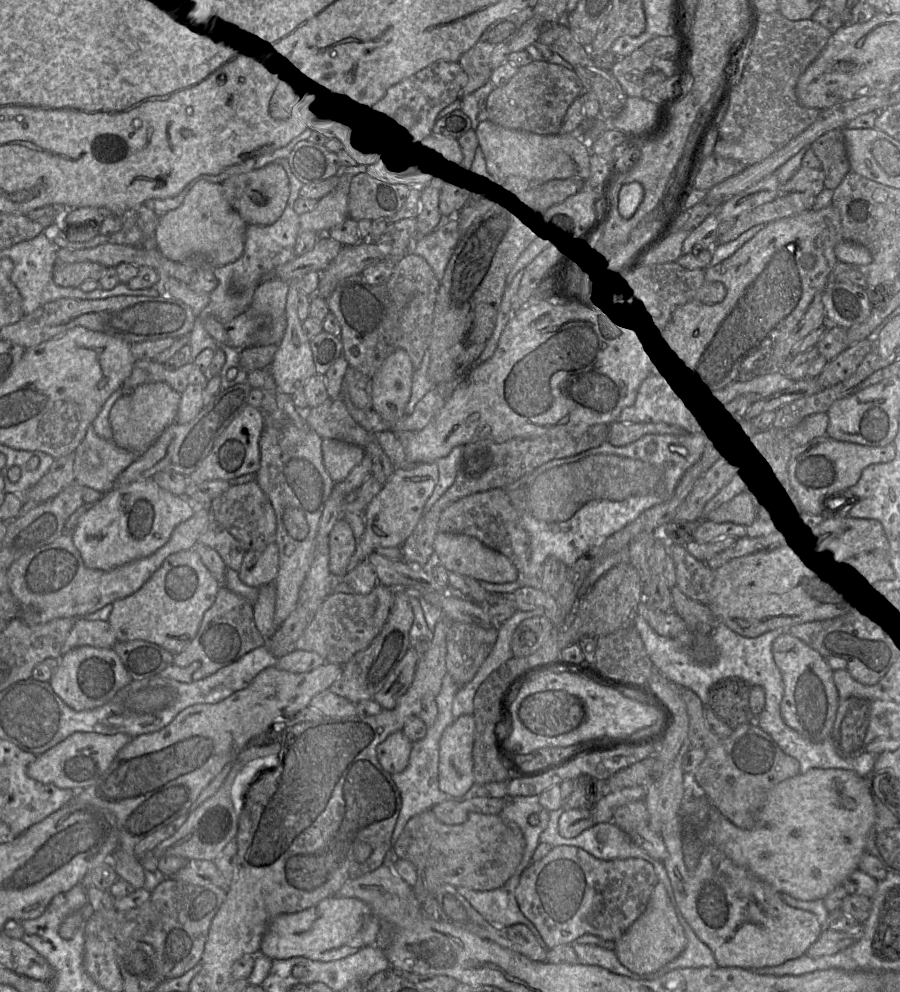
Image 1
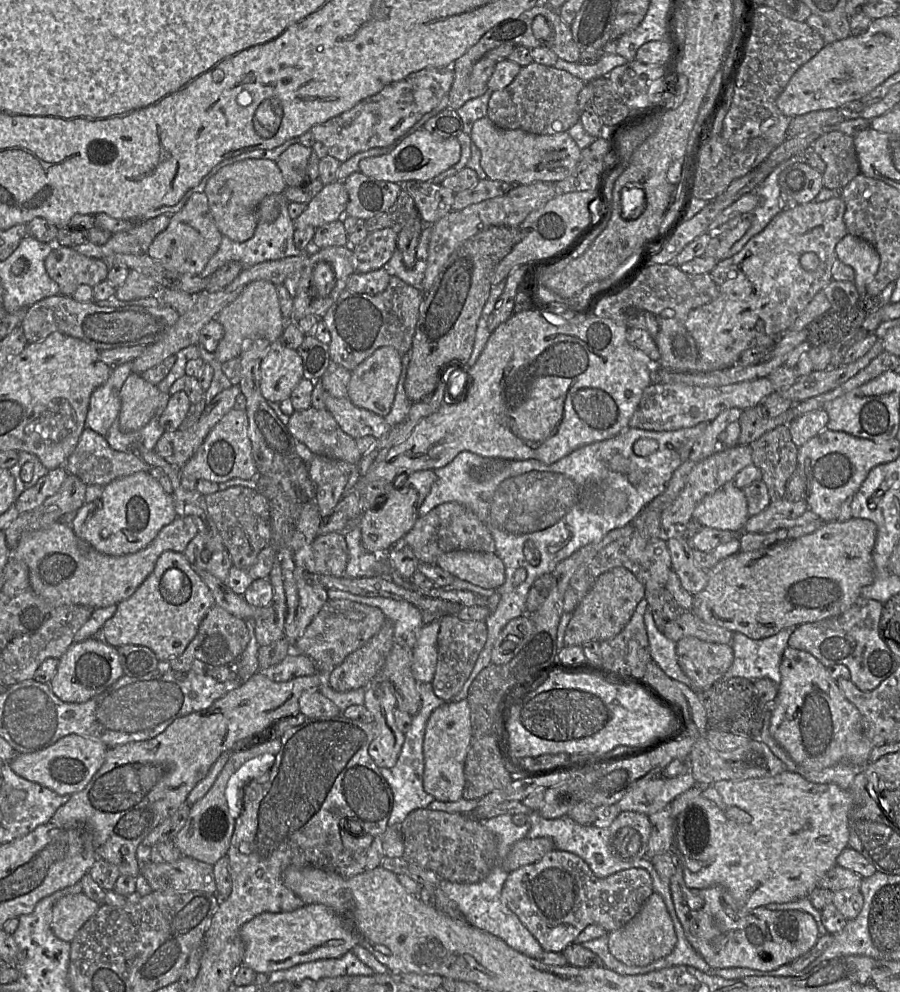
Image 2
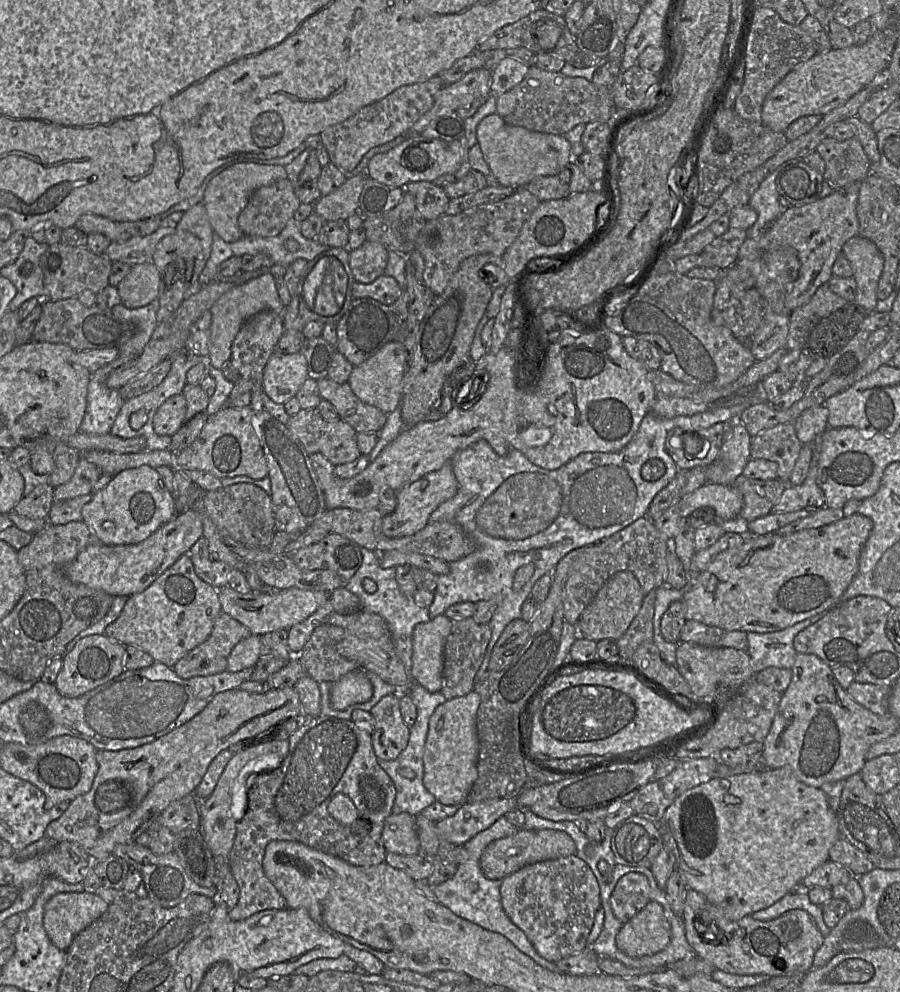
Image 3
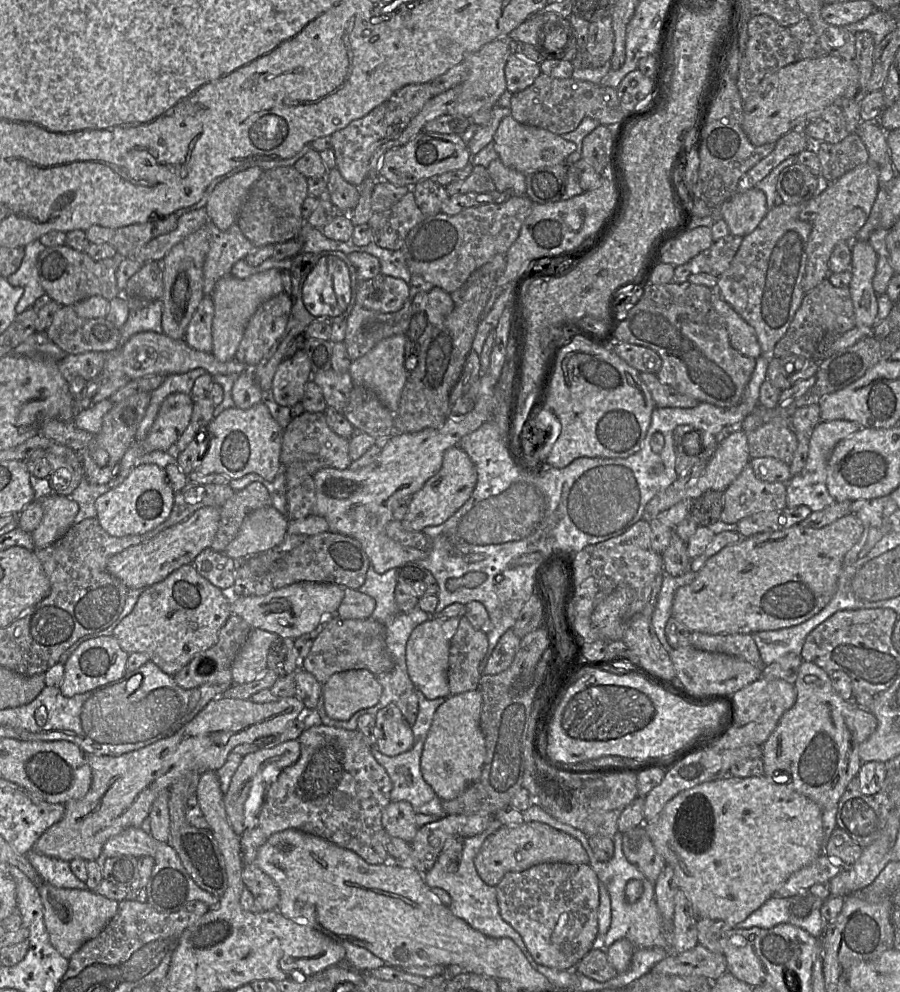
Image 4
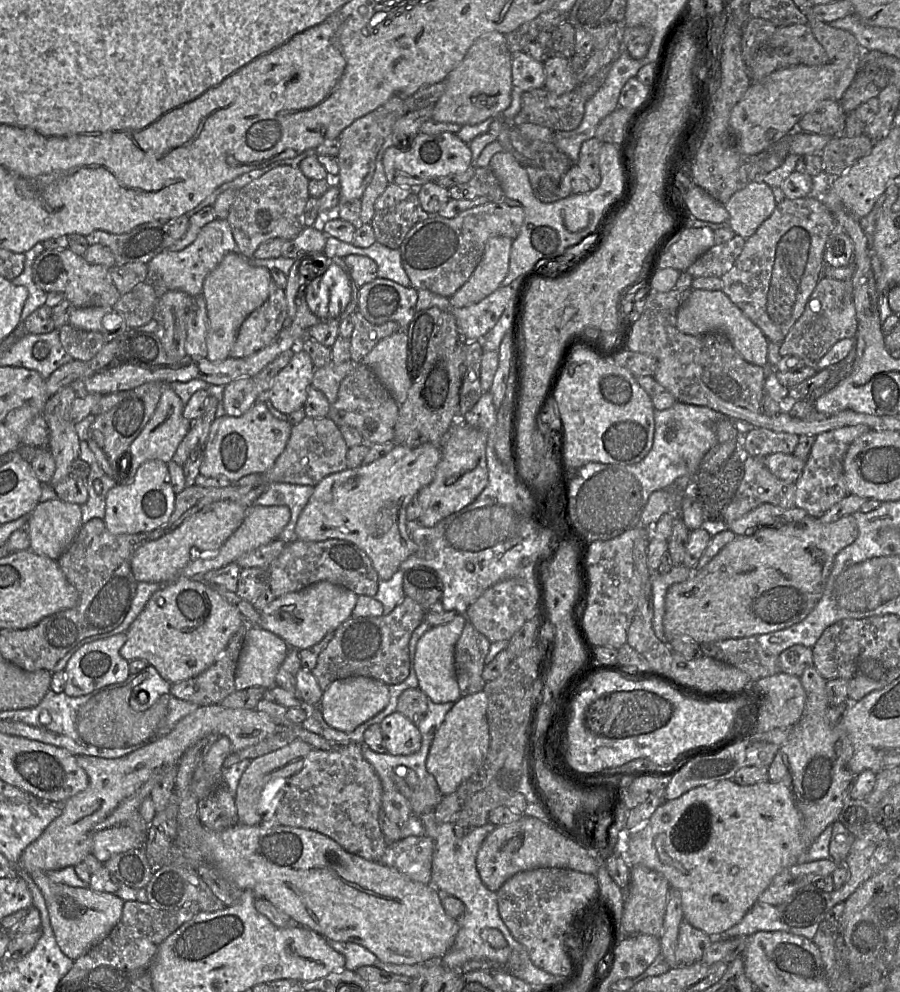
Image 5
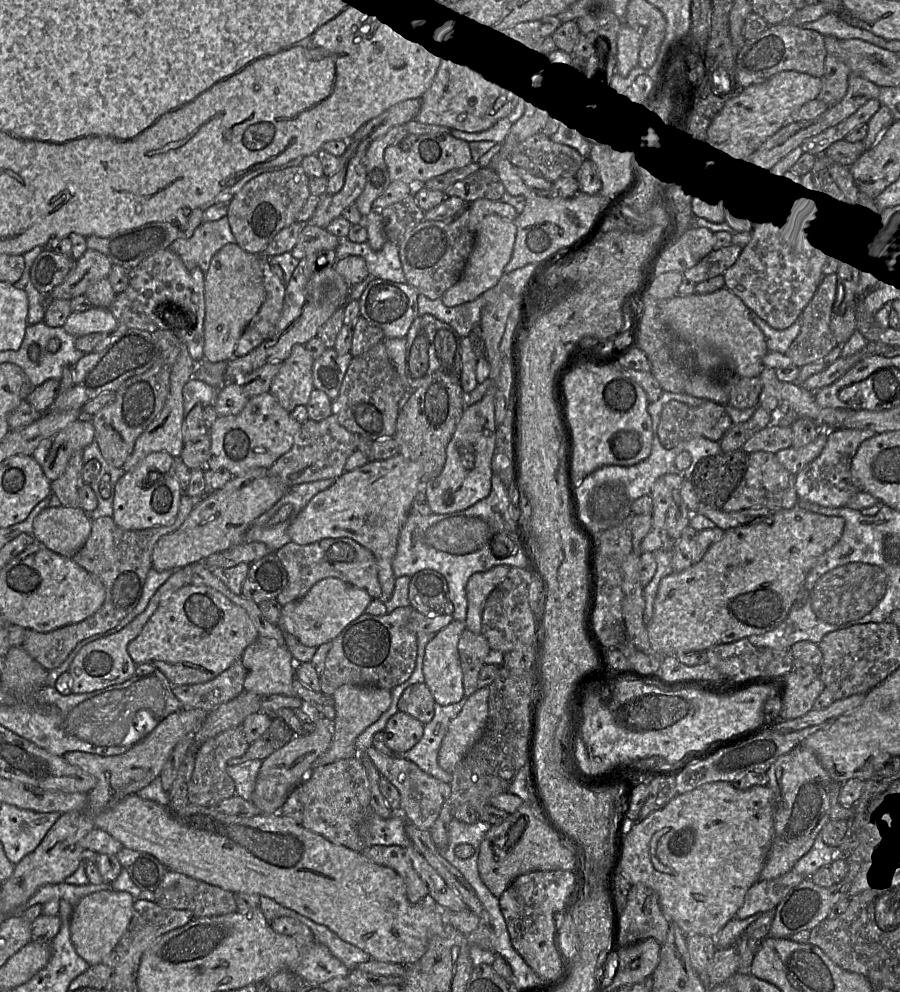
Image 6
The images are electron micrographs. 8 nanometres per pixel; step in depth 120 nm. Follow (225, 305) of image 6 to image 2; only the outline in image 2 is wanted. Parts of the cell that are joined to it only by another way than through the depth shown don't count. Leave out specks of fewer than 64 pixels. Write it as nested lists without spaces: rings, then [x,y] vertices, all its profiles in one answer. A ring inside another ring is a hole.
[[[254,281],[220,311],[217,319],[224,328],[224,336],[214,354],[221,364],[239,357],[248,341],[266,339],[272,343],[281,339],[287,320],[282,315],[277,291],[277,286],[270,281]]]

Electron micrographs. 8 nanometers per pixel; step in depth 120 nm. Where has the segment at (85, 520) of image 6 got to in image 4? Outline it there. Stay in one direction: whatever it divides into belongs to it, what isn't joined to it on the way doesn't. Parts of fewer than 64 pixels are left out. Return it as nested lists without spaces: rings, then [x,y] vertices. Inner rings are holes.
[[[51,494],[43,498],[43,518],[39,526],[31,532],[35,549],[46,548],[73,525],[78,512],[78,504],[66,496]]]

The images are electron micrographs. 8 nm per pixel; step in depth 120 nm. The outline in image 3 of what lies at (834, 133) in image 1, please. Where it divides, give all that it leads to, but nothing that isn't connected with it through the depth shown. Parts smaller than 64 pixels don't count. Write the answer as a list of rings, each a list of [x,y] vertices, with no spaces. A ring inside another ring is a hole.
[[[826,137],[816,151],[825,162],[823,178],[834,191],[870,174],[871,162],[856,137],[843,141]]]

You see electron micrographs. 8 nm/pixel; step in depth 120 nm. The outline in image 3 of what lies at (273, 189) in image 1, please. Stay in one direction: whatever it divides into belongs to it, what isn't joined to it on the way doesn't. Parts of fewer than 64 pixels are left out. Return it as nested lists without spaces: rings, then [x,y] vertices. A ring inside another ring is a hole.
[[[238,161],[209,182],[204,193],[203,204],[213,231],[225,242],[235,242],[244,236],[238,225],[238,216],[246,207],[252,193],[277,180],[287,178],[287,173],[282,165],[263,165],[248,161]]]

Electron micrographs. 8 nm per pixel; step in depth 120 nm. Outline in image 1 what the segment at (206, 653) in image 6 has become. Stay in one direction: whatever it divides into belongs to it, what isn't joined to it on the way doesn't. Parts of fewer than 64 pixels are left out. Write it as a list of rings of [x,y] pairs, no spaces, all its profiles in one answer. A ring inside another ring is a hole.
[[[193,550],[170,554],[133,594],[114,601],[108,624],[117,641],[145,641],[170,654],[181,652],[195,636],[204,612],[210,608],[220,584]]]

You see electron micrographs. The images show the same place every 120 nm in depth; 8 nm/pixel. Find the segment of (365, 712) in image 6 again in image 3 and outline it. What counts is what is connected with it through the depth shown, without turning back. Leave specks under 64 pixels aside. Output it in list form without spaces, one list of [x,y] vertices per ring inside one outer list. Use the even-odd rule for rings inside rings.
[[[357,669],[333,683],[330,701],[334,709],[344,710],[353,704],[367,702],[372,696],[373,686],[366,671]]]

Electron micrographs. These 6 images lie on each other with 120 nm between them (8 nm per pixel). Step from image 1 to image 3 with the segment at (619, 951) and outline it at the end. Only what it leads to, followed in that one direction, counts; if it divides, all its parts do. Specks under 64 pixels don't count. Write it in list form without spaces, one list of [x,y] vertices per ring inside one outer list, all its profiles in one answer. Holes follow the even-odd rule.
[[[650,900],[616,935],[617,948],[630,957],[653,955],[670,943],[671,927],[663,907]]]

